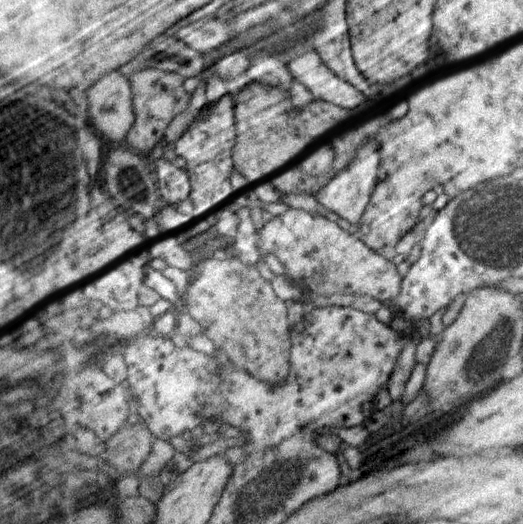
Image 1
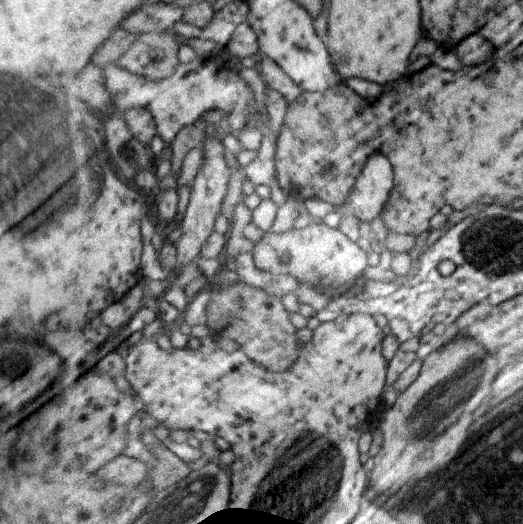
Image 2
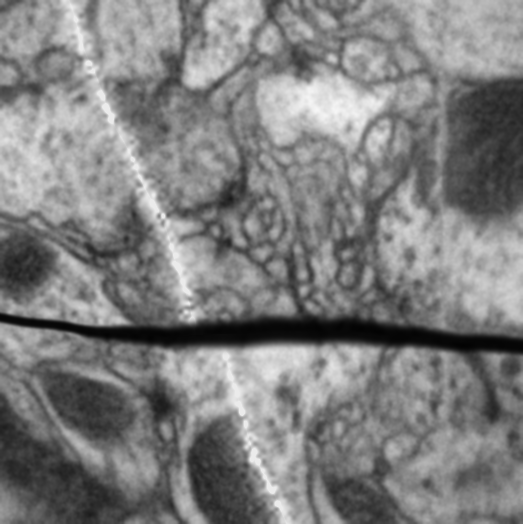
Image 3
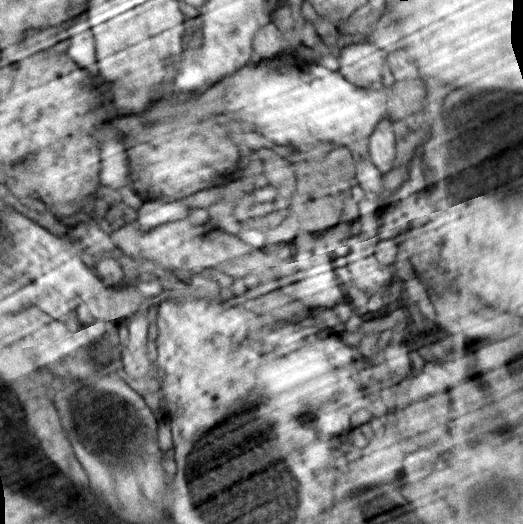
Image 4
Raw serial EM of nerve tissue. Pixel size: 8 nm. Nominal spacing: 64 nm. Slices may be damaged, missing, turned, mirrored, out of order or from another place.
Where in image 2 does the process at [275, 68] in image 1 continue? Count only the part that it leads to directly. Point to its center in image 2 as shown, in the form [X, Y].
[273, 75]

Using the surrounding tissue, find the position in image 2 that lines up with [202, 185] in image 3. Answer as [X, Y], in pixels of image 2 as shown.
[317, 178]

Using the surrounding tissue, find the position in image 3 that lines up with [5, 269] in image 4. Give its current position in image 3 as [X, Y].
[24, 291]

